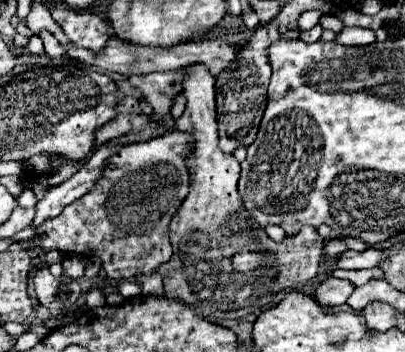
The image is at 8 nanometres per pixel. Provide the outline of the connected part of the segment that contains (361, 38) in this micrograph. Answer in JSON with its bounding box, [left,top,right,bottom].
[337,27,375,45]

